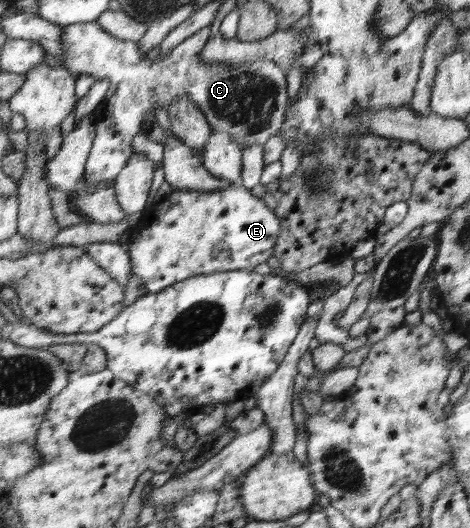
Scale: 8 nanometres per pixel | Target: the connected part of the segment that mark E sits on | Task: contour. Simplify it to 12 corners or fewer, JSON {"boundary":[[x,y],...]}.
{"boundary":[[240,182],[173,189],[126,244],[147,294],[272,256],[276,212]]}

